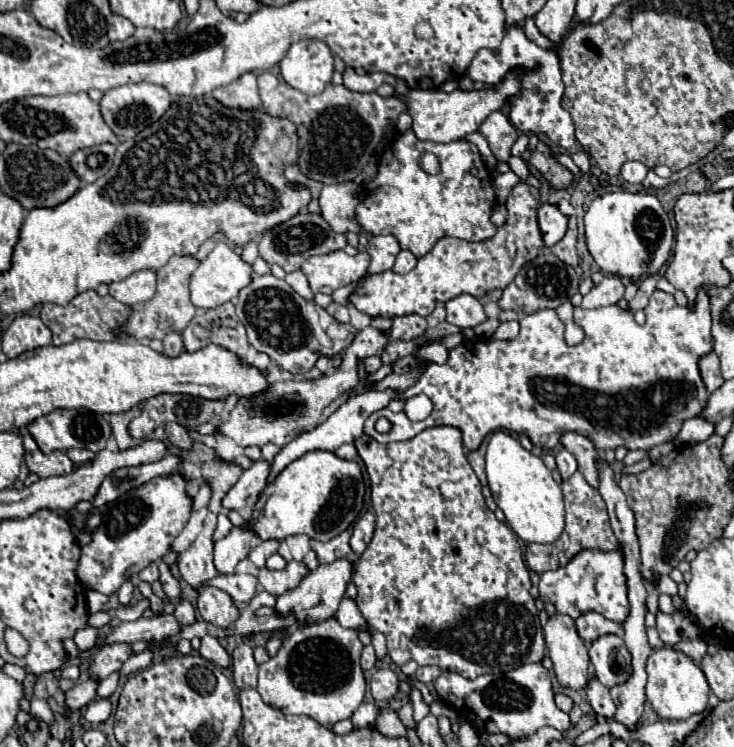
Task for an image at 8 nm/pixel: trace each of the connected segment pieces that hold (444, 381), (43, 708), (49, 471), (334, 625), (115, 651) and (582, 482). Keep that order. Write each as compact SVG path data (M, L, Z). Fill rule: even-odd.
M699 288L699 296L697 296L697 302L695 302L695 310L689 310L687 306L677 306L677 302L673 300L671 294L665 294L665 292L659 292L655 290L655 294L649 298L649 304L645 308L645 314L647 314L647 322L643 326L639 326L631 312L619 308L619 306L607 306L607 308L595 308L595 310L583 310L583 308L575 308L573 310L573 320L575 324L579 324L583 330L585 330L585 340L579 344L579 346L567 346L565 340L563 340L563 332L565 332L565 324L559 320L557 312L555 310L539 310L539 312L533 312L533 314L527 314L523 320L521 320L521 332L517 338L513 340L495 340L495 342L489 342L489 340L473 340L473 342L463 342L459 344L457 348L453 348L449 352L449 360L445 364L429 364L427 370L421 374L419 382L415 386L411 386L409 390L405 390L403 394L403 400L407 398L413 398L417 394L427 394L433 402L433 412L421 420L421 422L411 422L405 418L405 412L397 412L393 414L391 410L379 410L379 412L373 412L369 418L367 418L367 424L365 424L365 434L375 438L377 442L397 442L397 440L409 440L413 436L417 436L419 432L423 432L425 428L431 428L431 426L457 426L461 428L463 432L463 444L469 448L469 450L475 450L479 448L481 440L493 432L493 430L499 430L499 428L505 428L505 430L511 430L511 432L517 432L517 434L527 434L531 438L531 442L535 446L541 446L541 448L549 448L549 436L555 434L555 432L565 432L565 430L573 430L573 432L579 432L583 436L587 436L589 440L595 440L595 448L597 450L607 450L607 448L619 448L619 446L625 446L627 450L637 450L637 448L643 448L643 450L649 450L657 444L663 444L663 442L669 442L669 440L675 440L683 422L689 420L689 418L695 418L699 416L699 412L703 410L703 404L707 404L707 388L703 388L703 380L699 376L699 368L697 368L697 360L699 356L711 352L711 312L709 312L709 304L707 304L707 294ZM379 418L387 418L391 422L391 430L387 434L379 434L375 430L375 422Z
M31 700L31 714L39 716L47 724L53 722L53 712L51 712L51 708L49 708L49 704L45 700Z
M23 436L23 444L25 444L25 464L33 474L47 478L73 472L73 462L65 452L55 450L51 454L43 454L31 436Z
M335 618L299 626L279 652L259 666L257 692L265 704L285 714L305 714L325 728L333 728L335 722L349 718L365 698L365 676L359 666L361 650L357 632L343 628Z
M113 642L113 644L103 644L91 662L91 676L97 676L99 680L105 680L109 674L115 670L121 670L123 662L131 658L131 644L127 642Z
M575 472L571 478L563 480L561 490L563 490L563 498L565 498L565 530L559 536L559 542L555 540L553 544L527 544L527 550L525 550L525 562L537 574L565 566L581 550L599 548L603 552L609 552L619 546L619 542L615 540L615 534L611 530L611 524L609 524L607 508L601 506L599 492L587 484L587 480L583 478L581 472Z

